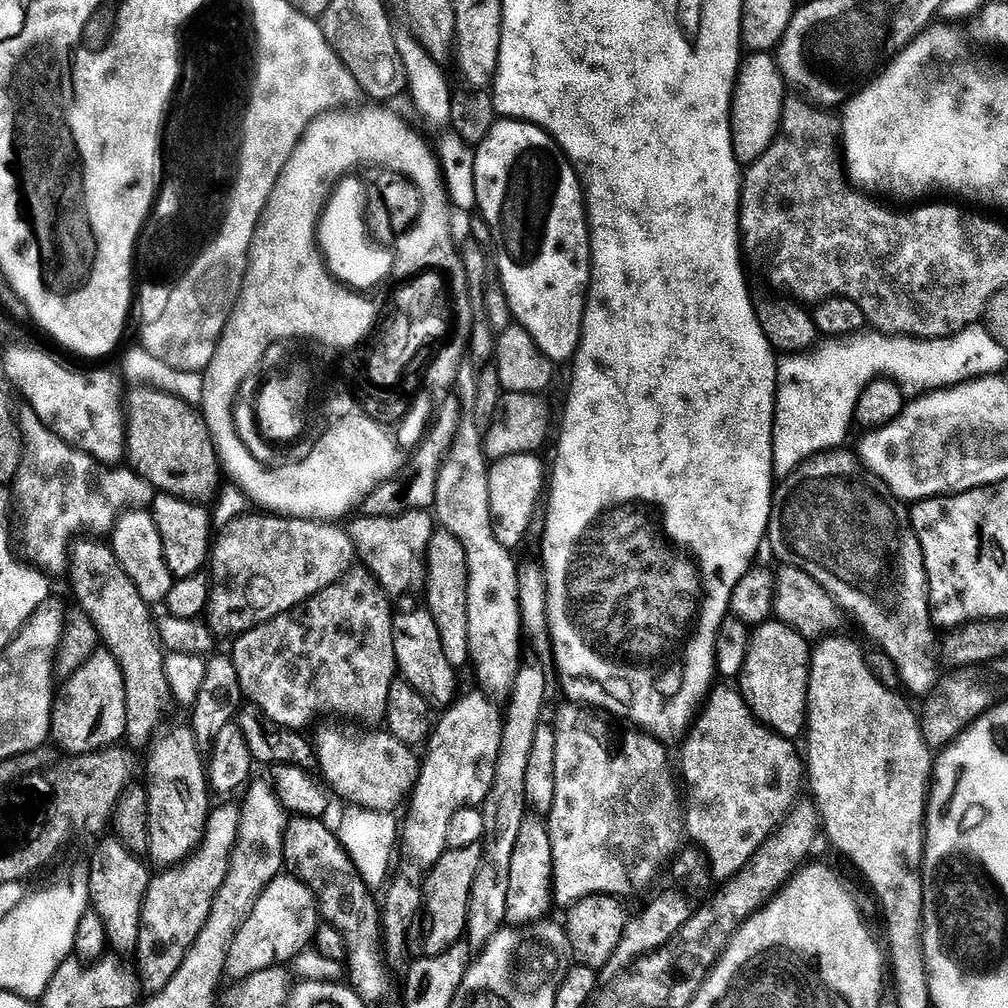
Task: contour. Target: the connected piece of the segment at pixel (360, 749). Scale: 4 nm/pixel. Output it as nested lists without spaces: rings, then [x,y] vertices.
[[[373,731],[364,744],[348,744],[348,752],[340,752],[340,768],[336,768],[336,764],[318,764],[318,768],[328,779],[327,787],[342,799],[349,800],[349,805],[392,814],[404,799],[413,795],[419,782],[421,757],[412,752],[415,751],[389,731]]]

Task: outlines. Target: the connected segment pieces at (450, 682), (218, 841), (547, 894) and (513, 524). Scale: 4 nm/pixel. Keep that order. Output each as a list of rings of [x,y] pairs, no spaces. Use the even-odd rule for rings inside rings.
[[[421,610],[421,612],[397,611],[392,617],[392,638],[399,675],[407,679],[435,707],[437,704],[440,710],[448,708],[458,696],[458,691],[456,692],[458,672],[447,661],[446,654],[443,653],[439,628],[430,612],[427,610]]]
[[[226,800],[220,806],[215,805],[208,816],[207,826],[200,844],[186,861],[167,867],[164,872],[155,873],[148,886],[146,896],[208,896],[213,903],[217,893],[228,879],[230,856],[239,841],[241,805],[234,800]]]
[[[528,814],[522,822],[513,857],[510,858],[507,923],[523,926],[543,921],[549,915],[548,906],[553,903],[552,889],[553,863],[548,826],[539,815]]]
[[[523,452],[504,456],[491,465],[489,478],[489,506],[492,508],[492,526],[498,542],[511,550],[516,550],[524,540],[536,507],[541,507],[546,492],[546,468],[540,465],[541,457]]]

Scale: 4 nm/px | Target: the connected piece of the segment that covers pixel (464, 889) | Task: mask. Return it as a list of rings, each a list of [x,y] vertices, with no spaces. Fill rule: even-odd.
[[[477,843],[465,849],[451,849],[431,866],[432,873],[422,880],[423,907],[426,919],[423,921],[423,955],[425,957],[440,955],[452,947],[465,935],[468,925],[468,904],[471,902],[471,888],[475,875],[482,865],[485,854],[483,845]]]

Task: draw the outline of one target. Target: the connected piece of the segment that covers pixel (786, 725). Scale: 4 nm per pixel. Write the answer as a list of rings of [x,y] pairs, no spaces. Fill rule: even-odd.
[[[773,618],[751,633],[738,688],[761,724],[789,738],[803,737],[808,726],[808,674],[813,649],[802,634]]]

